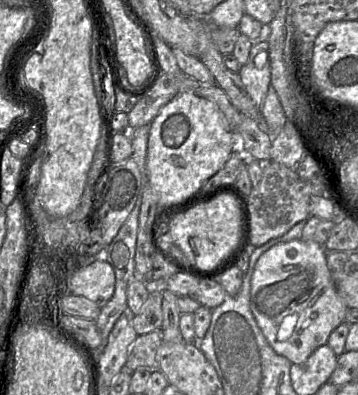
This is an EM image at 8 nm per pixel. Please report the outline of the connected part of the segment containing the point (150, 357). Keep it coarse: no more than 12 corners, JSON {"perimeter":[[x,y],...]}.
{"perimeter":[[161,329],[138,335],[128,351],[127,371],[158,369]]}

